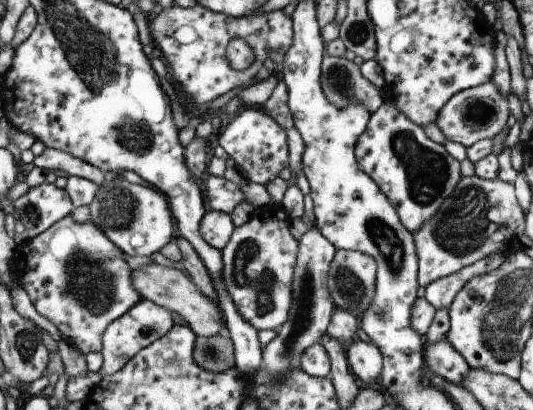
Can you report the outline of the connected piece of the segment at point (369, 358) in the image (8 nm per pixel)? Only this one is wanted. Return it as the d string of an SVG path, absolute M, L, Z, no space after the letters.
M353 340L346 351L347 364L354 376L367 386L377 385L383 368L381 351L365 341Z

